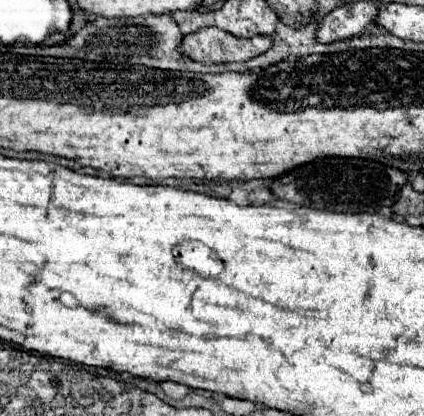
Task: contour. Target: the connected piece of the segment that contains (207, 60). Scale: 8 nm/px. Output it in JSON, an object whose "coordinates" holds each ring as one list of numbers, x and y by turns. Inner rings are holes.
{"coordinates":[[206,27,196,33,184,35,178,51,202,65,220,65,234,61,248,61,272,47,270,37,252,37,240,39,216,27]]}

